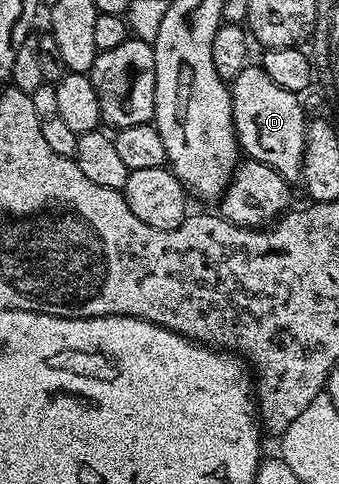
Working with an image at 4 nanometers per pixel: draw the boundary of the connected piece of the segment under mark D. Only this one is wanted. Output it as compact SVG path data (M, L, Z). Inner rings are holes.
M261 65L244 68L229 84L229 89L234 127L241 150L249 158L276 169L276 173L287 181L301 180L308 114L297 94L280 89L280 85L276 85L276 81L264 73Z

